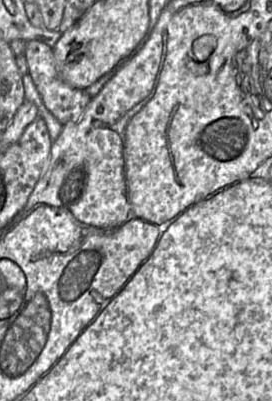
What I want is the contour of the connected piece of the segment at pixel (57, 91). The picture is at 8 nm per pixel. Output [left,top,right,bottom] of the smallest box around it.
[25,40,92,125]

